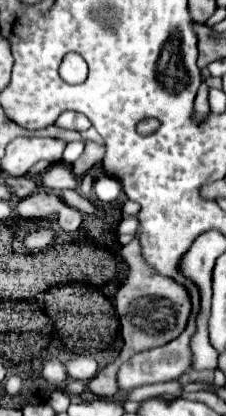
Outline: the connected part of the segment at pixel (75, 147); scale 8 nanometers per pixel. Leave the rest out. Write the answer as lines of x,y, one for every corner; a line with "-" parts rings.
69,142
69,144
65,146
63,160
65,160
67,164
73,164
73,162
81,156
81,152
83,152
83,142

